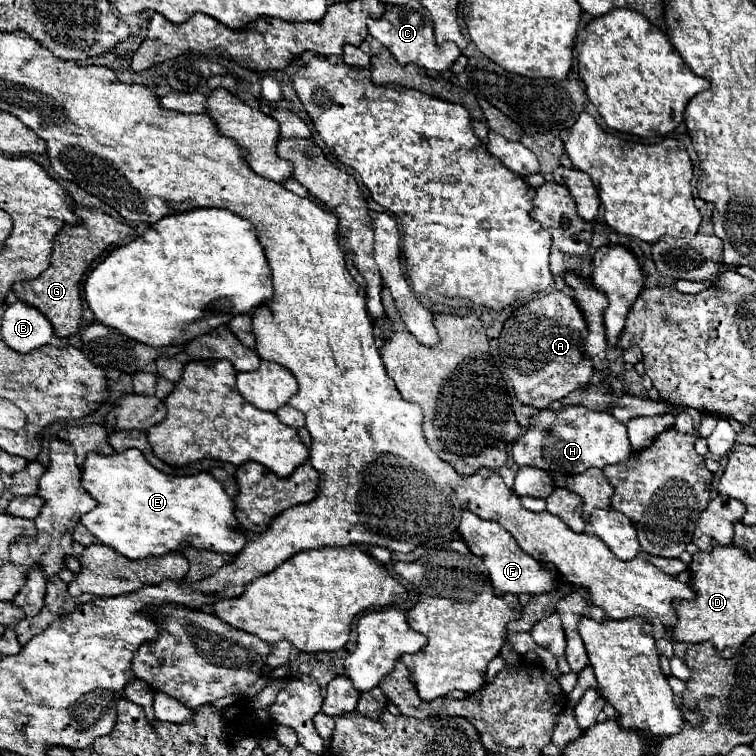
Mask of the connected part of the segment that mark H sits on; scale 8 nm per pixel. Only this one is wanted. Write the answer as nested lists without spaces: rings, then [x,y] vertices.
[[[565,406],[559,410],[545,408],[531,418],[525,434],[521,434],[511,450],[519,466],[537,466],[543,470],[559,470],[579,474],[587,468],[605,468],[629,460],[633,448],[627,438],[627,426],[607,412],[593,412],[583,406]]]

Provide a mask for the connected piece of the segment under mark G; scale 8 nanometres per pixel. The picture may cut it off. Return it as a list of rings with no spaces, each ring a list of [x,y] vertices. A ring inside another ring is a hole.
[[[75,206],[75,216],[79,216],[81,224],[71,226],[65,224],[63,230],[53,240],[53,252],[51,252],[51,266],[33,280],[23,280],[13,284],[13,292],[21,302],[27,302],[41,310],[47,320],[53,324],[53,330],[59,338],[67,338],[71,334],[77,334],[81,326],[81,294],[79,284],[83,274],[89,270],[89,266],[109,250],[109,246],[119,244],[133,236],[133,228],[97,208],[79,208]]]

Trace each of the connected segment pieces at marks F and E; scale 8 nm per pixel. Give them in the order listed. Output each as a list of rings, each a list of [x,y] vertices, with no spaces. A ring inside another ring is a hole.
[[[469,510],[461,512],[461,524],[459,524],[459,534],[463,538],[463,542],[469,546],[469,550],[479,556],[491,576],[491,584],[493,584],[493,592],[497,596],[511,592],[511,594],[541,594],[541,592],[549,592],[549,588],[553,588],[553,578],[557,576],[557,568],[553,568],[551,564],[543,564],[537,562],[535,558],[531,558],[529,554],[525,554],[519,544],[515,542],[515,538],[497,522],[487,522],[479,516],[475,516]]]
[[[137,448],[109,456],[89,452],[81,468],[81,484],[97,500],[95,510],[81,516],[81,524],[99,542],[109,544],[129,560],[163,556],[187,544],[237,554],[249,540],[247,530],[233,516],[233,500],[211,474],[169,476],[151,466]]]

